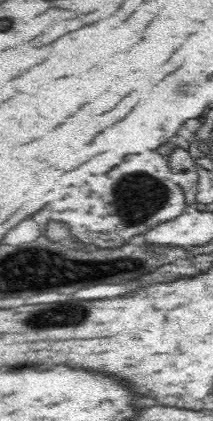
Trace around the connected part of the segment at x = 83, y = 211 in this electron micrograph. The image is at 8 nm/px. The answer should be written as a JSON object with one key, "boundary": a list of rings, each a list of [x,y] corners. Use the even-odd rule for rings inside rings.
{"boundary":[[[156,151],[128,155],[114,169],[92,175],[86,185],[68,187],[68,195],[64,199],[50,199],[42,209],[32,213],[32,219],[40,223],[40,236],[44,235],[46,223],[62,221],[74,235],[75,242],[92,243],[102,249],[117,248],[156,224],[182,215],[188,203],[184,190],[173,176],[167,157]]]}

